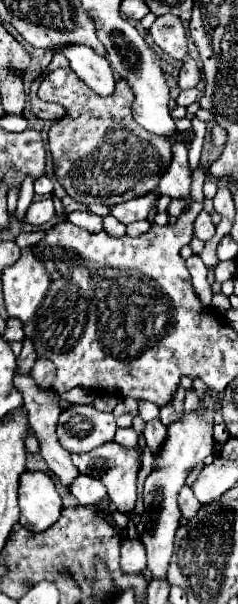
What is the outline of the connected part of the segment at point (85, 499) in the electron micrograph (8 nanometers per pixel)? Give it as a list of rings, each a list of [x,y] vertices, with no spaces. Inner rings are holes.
[[[79,474],[77,480],[73,480],[73,484],[69,484],[69,492],[73,494],[73,498],[75,498],[81,506],[95,504],[95,502],[99,502],[103,496],[107,496],[105,486],[103,486],[97,478],[85,476],[85,474]]]

